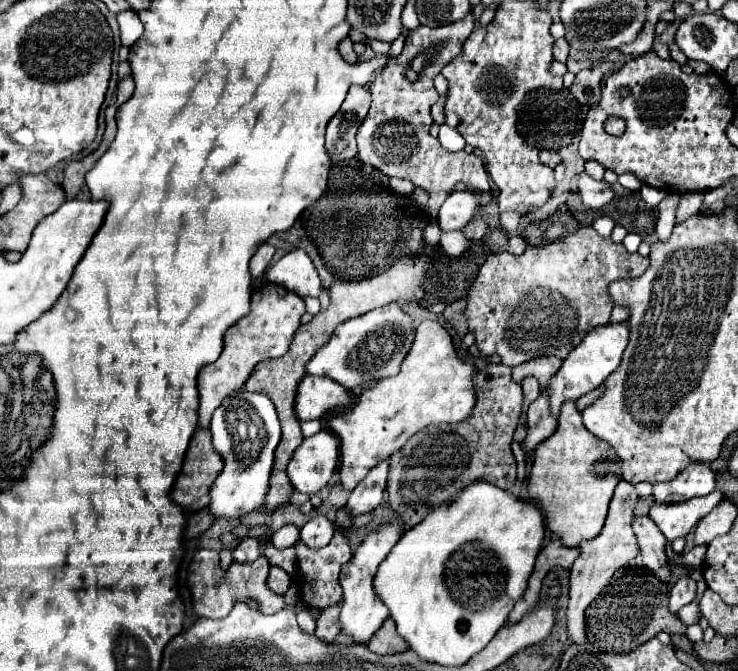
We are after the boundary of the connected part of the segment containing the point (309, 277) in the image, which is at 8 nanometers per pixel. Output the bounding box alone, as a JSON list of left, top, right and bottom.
[268,248,322,296]

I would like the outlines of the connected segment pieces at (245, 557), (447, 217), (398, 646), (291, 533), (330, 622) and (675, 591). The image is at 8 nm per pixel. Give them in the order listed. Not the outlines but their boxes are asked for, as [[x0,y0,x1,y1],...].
[[234,538,260,562],[438,188,484,230],[368,618,408,654],[272,524,300,550],[316,604,340,642],[668,574,696,614]]

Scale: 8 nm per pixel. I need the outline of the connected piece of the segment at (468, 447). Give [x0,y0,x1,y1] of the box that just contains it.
[386,364,522,528]

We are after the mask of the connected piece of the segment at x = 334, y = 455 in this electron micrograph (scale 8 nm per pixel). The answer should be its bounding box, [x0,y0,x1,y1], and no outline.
[286,428,338,494]

